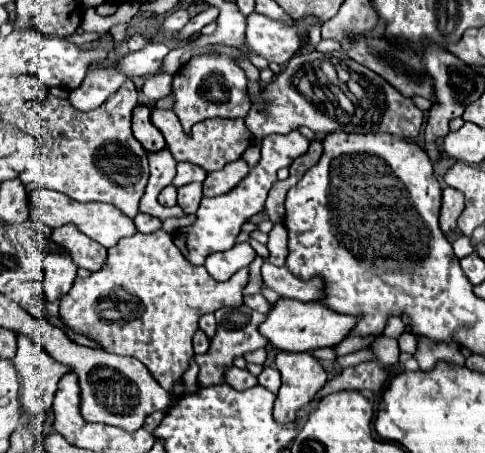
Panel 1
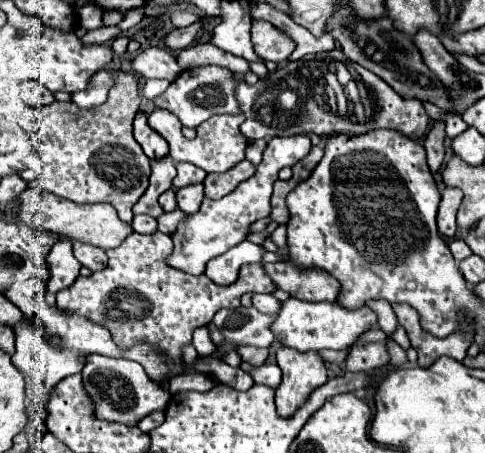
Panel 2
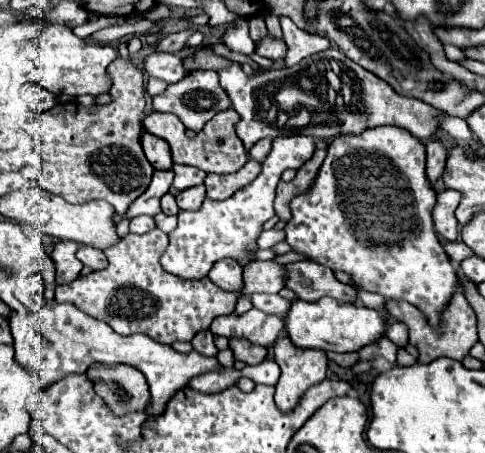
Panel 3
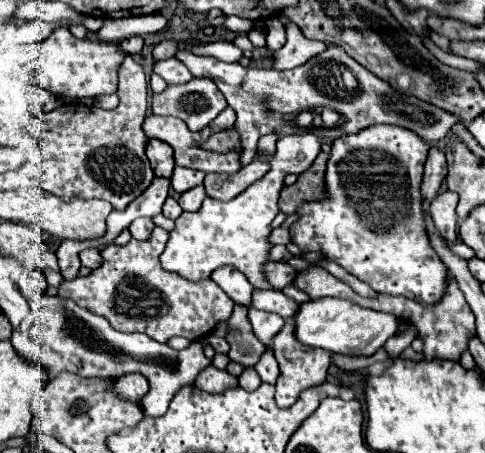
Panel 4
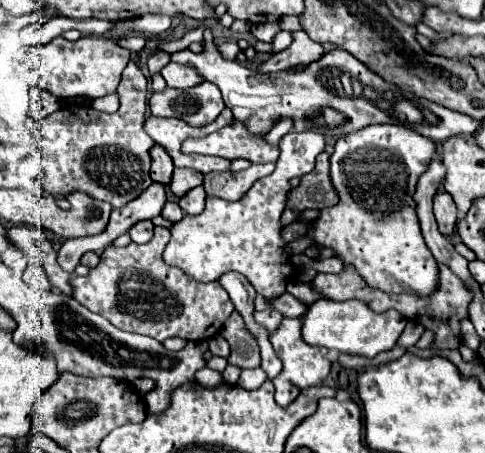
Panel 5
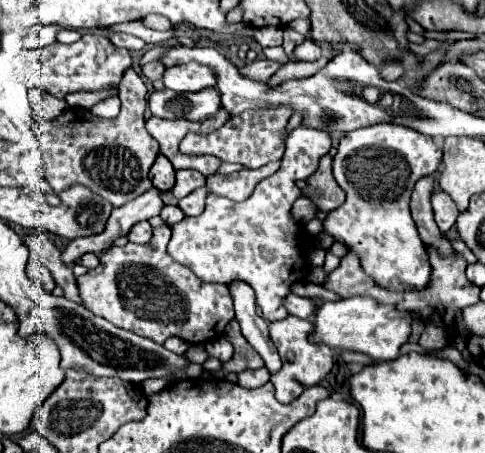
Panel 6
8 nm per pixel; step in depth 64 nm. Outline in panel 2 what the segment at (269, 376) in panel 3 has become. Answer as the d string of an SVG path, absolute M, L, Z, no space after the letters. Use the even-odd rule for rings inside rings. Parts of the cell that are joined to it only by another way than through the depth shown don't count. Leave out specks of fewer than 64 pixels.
M262 364L262 366L254 368L254 370L250 370L248 374L252 376L252 380L256 384L266 384L270 388L276 388L280 384L280 376L282 376L278 364Z

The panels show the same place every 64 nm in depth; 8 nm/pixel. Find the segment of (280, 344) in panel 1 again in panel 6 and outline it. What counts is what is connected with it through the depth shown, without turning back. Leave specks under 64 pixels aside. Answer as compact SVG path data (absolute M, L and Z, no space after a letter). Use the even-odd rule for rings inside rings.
M352 296L338 302L324 302L316 314L314 314L314 334L310 336L312 342L326 342L330 348L340 350L352 350L352 352L364 352L372 360L394 360L400 354L400 348L410 340L412 336L412 318L408 312L400 312L392 306L378 304L372 296Z

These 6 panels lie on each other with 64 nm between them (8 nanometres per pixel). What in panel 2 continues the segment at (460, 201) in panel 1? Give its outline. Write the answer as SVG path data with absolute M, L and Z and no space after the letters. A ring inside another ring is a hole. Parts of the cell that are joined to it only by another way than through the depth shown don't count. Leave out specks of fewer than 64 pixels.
M444 188L442 200L438 206L438 230L446 238L456 236L456 212L462 202L462 192L456 188Z

